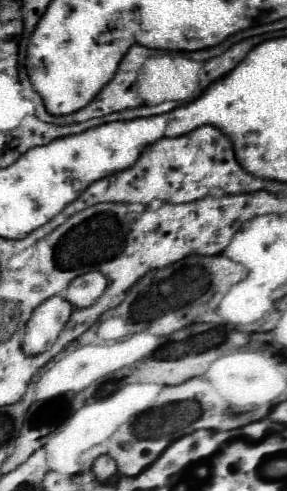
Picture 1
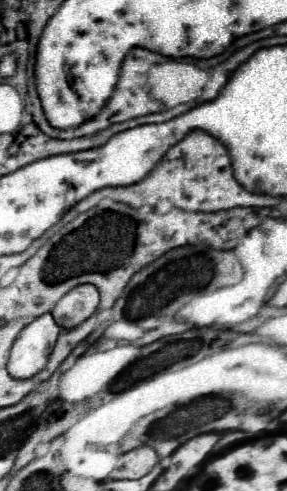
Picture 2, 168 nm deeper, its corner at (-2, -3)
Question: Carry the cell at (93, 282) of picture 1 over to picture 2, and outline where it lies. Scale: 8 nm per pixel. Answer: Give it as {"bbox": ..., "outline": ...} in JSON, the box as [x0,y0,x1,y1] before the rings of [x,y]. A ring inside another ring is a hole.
{"bbox":[52,284,98,328],"outline":[[[82,284],[78,288],[72,288],[66,296],[58,300],[52,310],[52,318],[60,328],[76,328],[96,312],[98,302],[98,290],[92,284]]]}

